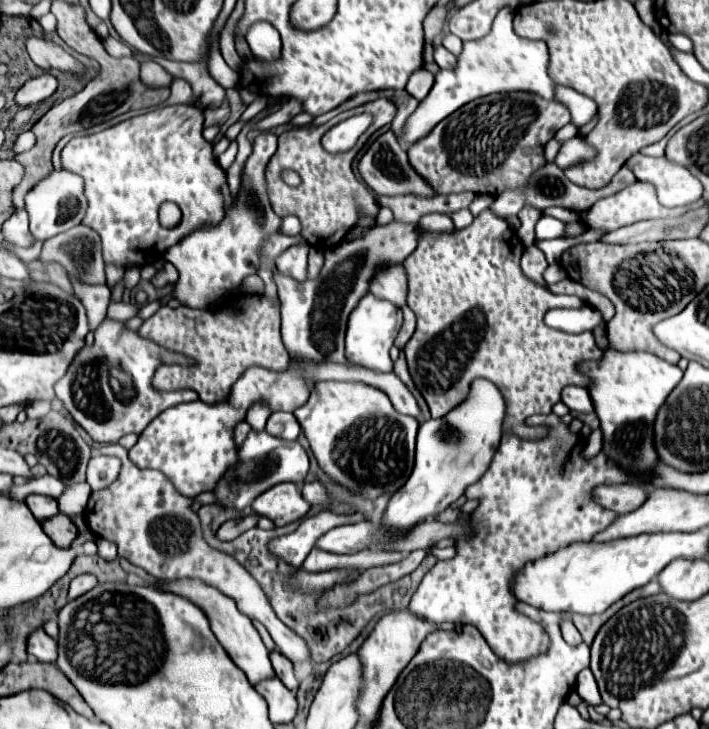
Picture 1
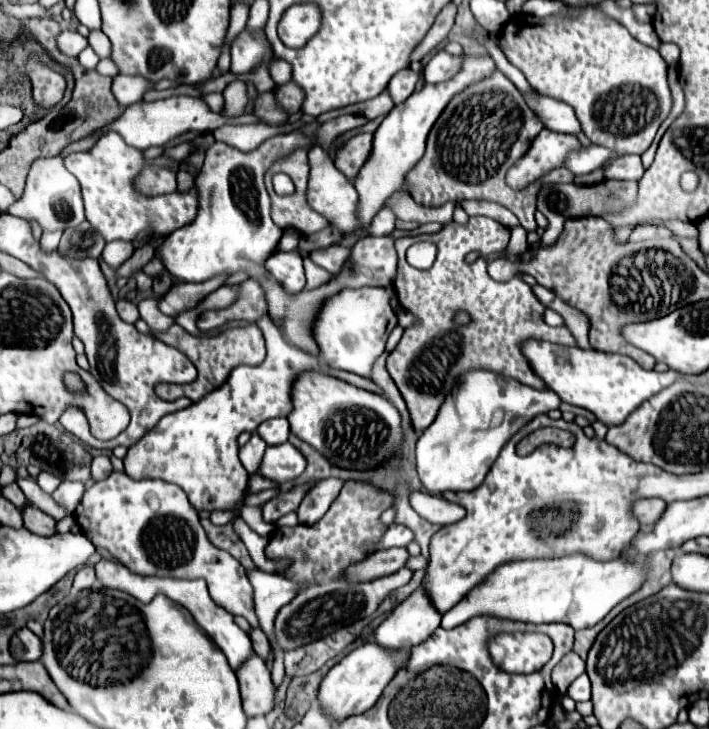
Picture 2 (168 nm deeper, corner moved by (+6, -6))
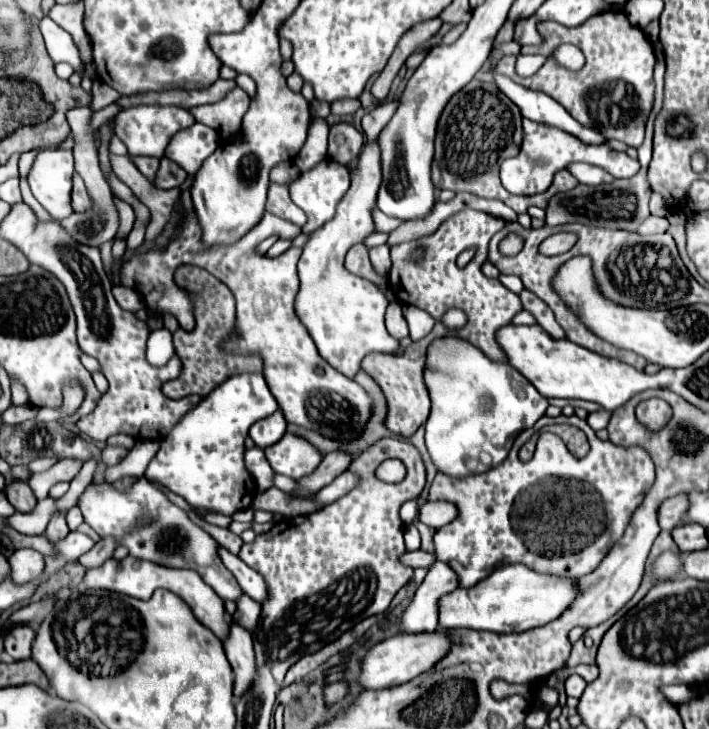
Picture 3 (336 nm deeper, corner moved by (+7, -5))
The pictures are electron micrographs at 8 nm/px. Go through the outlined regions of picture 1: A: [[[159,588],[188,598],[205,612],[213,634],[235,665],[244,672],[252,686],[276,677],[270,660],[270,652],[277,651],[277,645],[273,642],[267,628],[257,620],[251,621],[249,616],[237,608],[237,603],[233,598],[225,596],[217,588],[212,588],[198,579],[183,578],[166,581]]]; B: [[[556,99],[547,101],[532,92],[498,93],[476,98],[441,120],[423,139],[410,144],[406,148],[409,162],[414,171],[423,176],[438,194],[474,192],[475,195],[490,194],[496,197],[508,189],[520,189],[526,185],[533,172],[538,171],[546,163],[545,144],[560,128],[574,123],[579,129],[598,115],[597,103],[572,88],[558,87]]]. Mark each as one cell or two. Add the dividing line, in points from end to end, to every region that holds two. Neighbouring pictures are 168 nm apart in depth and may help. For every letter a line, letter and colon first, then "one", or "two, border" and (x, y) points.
A: two, border (253, 621), (252, 625), (269, 652)
B: two, border (557, 99), (568, 107), (572, 122)

